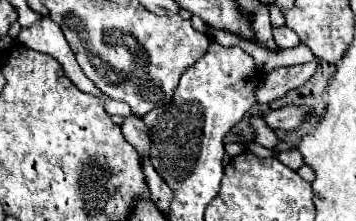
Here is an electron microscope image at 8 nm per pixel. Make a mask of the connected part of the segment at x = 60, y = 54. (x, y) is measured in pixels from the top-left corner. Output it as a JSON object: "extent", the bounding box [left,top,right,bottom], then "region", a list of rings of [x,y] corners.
{"extent":[17,16,105,96],"region":[[[41,16],[35,24],[31,24],[29,28],[23,28],[17,36],[17,42],[21,42],[23,46],[49,54],[55,60],[61,62],[61,66],[65,68],[65,74],[75,82],[75,86],[87,94],[93,96],[105,96],[79,68],[61,28],[49,18],[49,16]]]}

